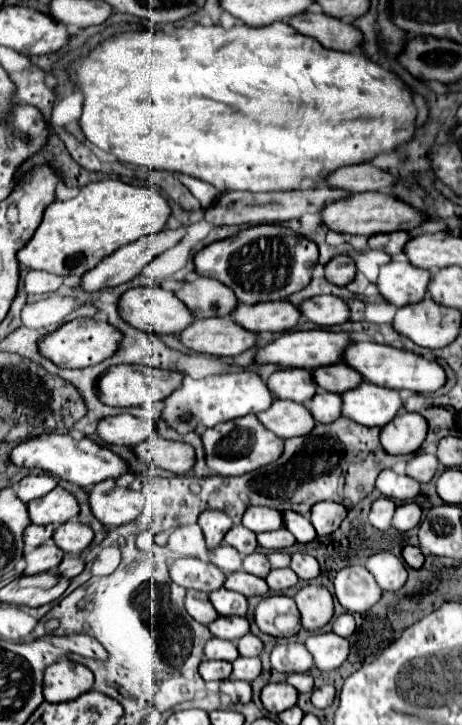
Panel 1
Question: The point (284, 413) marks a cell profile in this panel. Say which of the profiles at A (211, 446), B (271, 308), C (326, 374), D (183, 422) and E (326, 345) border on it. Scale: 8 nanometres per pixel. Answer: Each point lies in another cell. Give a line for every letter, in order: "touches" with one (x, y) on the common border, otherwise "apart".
A: touches (266, 428)
B: apart
C: apart
D: touches (265, 408)
E: apart

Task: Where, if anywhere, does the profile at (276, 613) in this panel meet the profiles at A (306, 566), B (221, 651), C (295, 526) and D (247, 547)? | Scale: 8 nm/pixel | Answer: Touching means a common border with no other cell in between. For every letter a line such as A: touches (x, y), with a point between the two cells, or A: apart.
A: apart
B: apart
C: apart
D: apart

